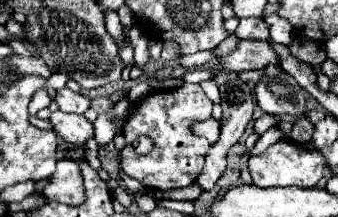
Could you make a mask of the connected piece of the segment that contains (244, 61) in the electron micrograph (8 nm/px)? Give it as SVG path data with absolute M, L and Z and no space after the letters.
M243 39L231 55L219 57L219 61L219 71L249 71L279 65L279 55L267 41Z

